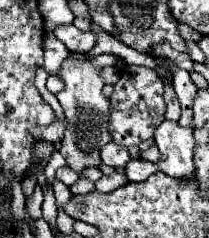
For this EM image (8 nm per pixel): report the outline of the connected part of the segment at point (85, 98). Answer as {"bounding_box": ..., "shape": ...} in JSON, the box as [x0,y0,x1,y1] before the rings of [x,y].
{"bounding_box":[57,54,111,178],"shape":[[[71,54],[59,70],[59,76],[65,82],[65,90],[57,94],[63,110],[65,110],[65,118],[69,120],[65,138],[61,140],[61,148],[59,152],[65,156],[67,166],[73,168],[79,178],[83,178],[83,172],[91,166],[101,164],[101,148],[111,140],[109,130],[107,130],[107,120],[109,120],[109,100],[101,94],[103,90],[103,80],[99,78],[99,70],[93,68],[89,64],[89,60],[85,60],[79,54]]]}

